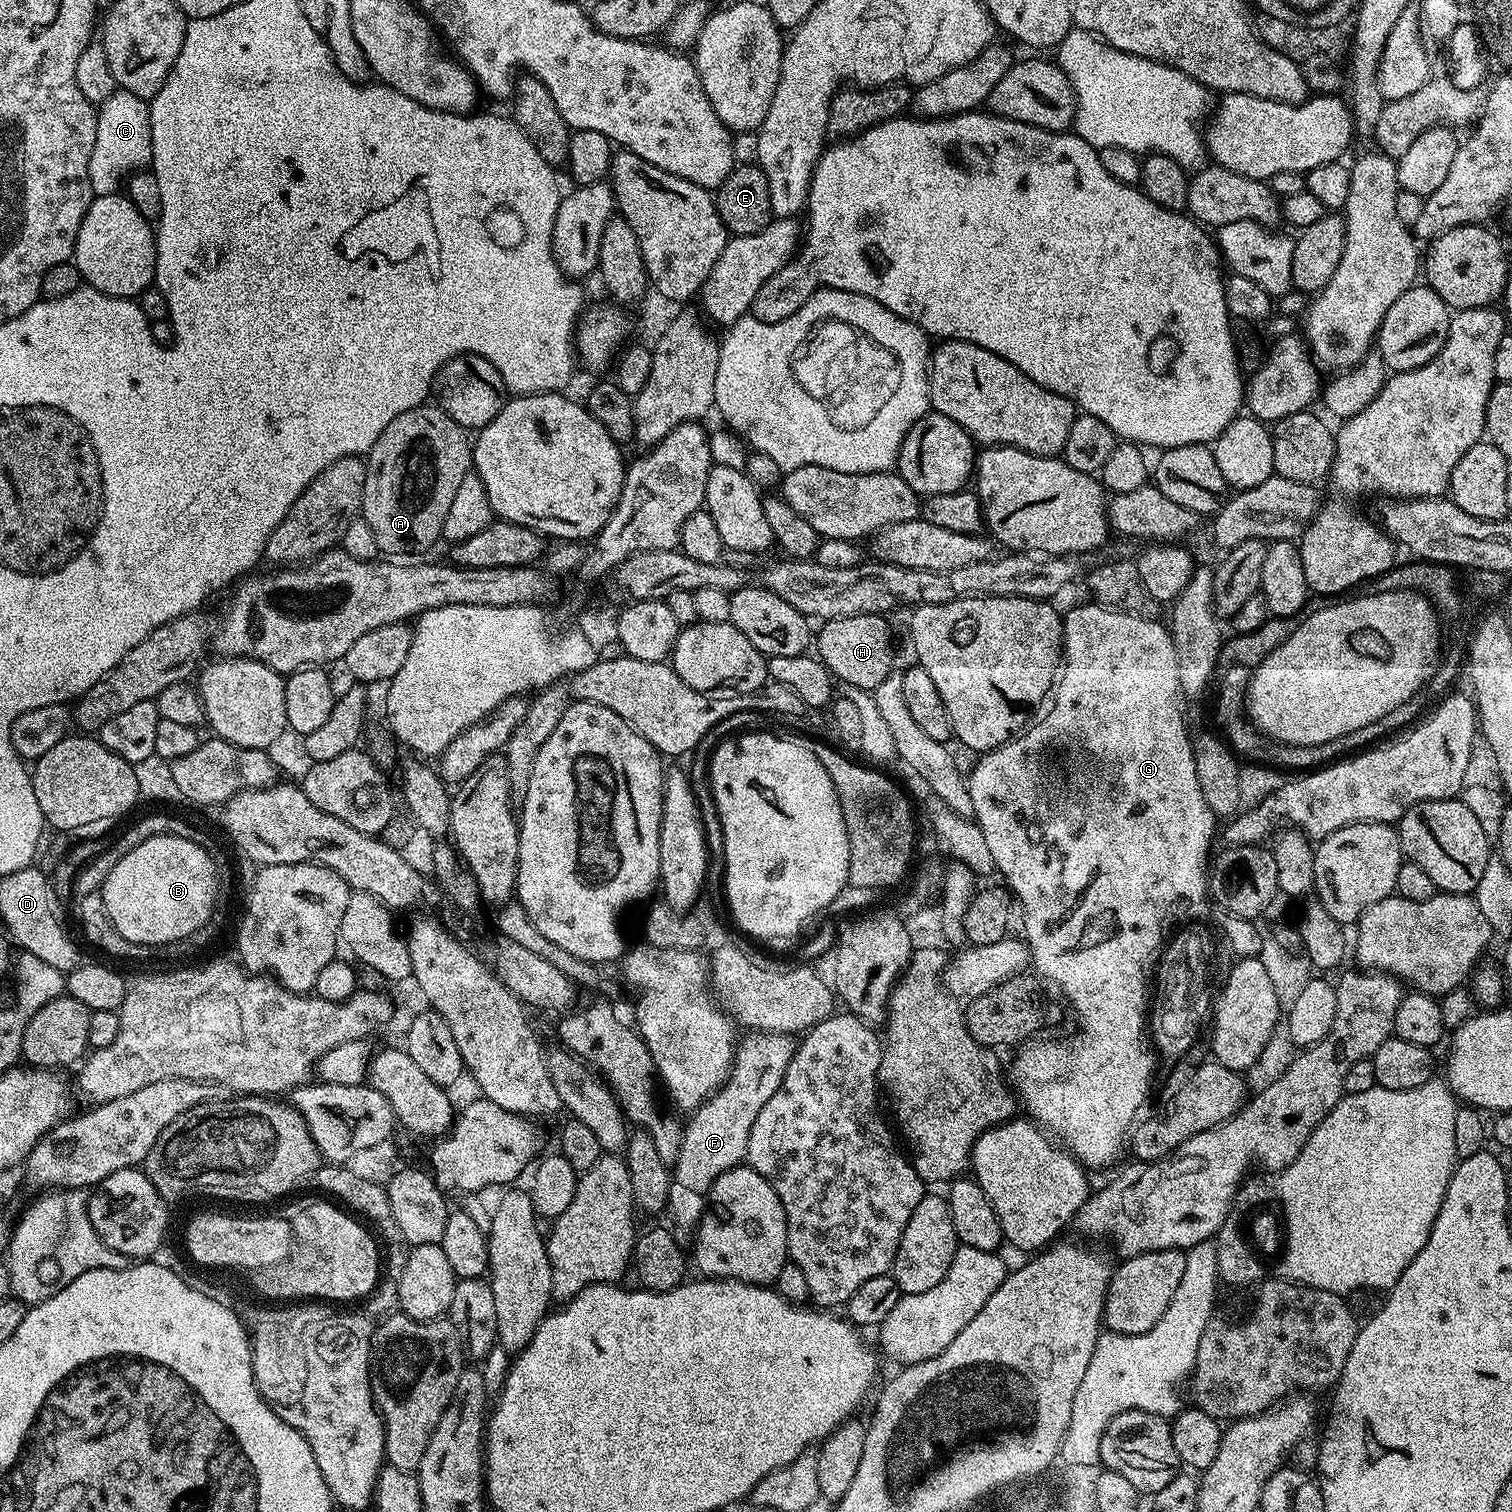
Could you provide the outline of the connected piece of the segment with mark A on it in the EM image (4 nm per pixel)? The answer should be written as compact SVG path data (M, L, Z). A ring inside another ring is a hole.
M428 407L398 414L398 418L382 430L378 442L374 442L372 451L366 456L364 493L360 499L362 517L373 531L379 551L388 558L416 558L419 552L428 552L436 543L441 543L446 514L450 514L454 494L458 494L462 478L469 476L474 468L469 433L451 420L443 408Z

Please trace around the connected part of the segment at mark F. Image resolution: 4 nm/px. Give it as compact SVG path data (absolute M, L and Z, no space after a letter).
M753 1031L737 1043L727 1082L701 1108L691 1113L689 1120L692 1121L684 1124L684 1141L674 1165L677 1189L707 1194L714 1181L726 1174L726 1170L739 1168L745 1163L754 1118L758 1118L762 1106L770 1102L774 1090L782 1086L786 1066L790 1066L796 1046L797 1041L782 1032Z

